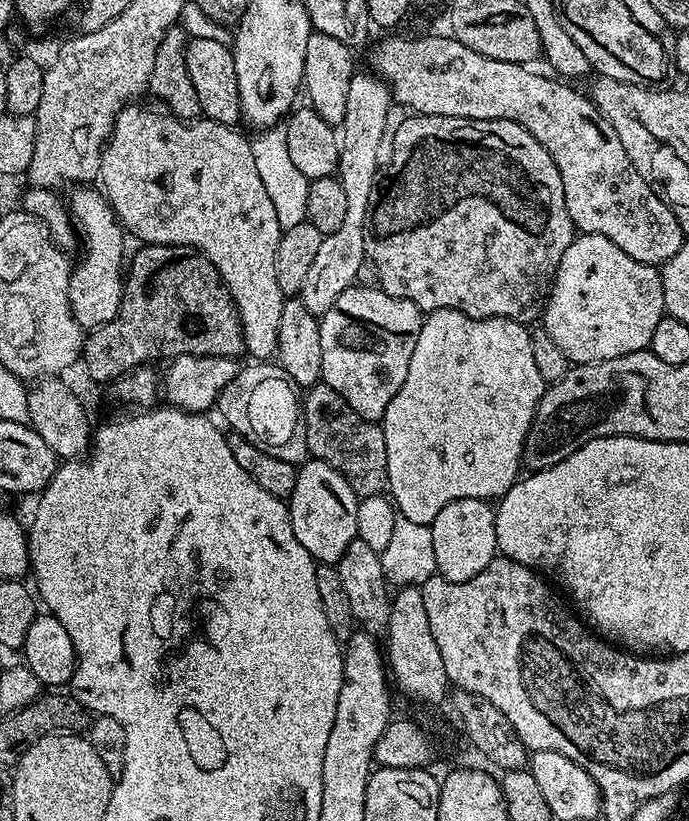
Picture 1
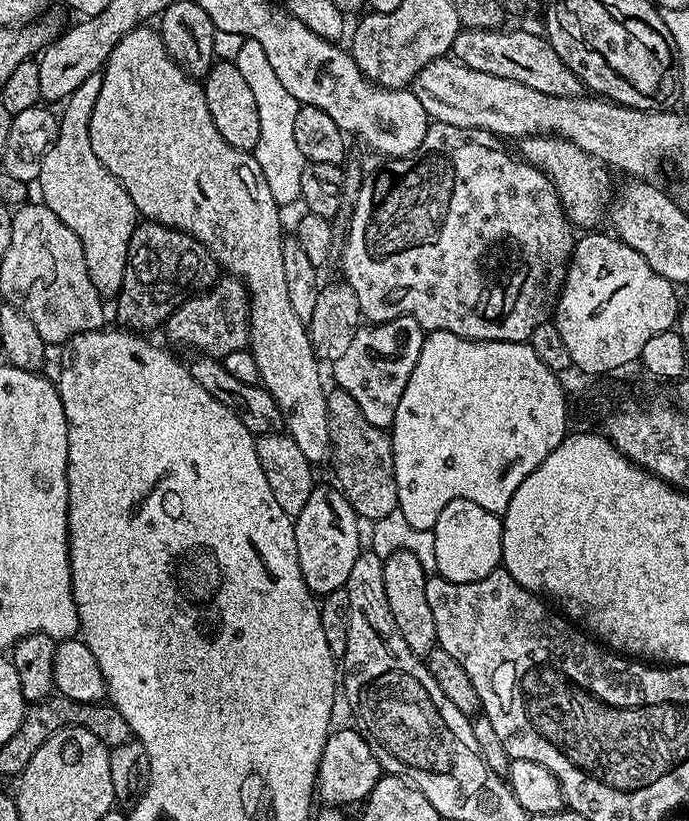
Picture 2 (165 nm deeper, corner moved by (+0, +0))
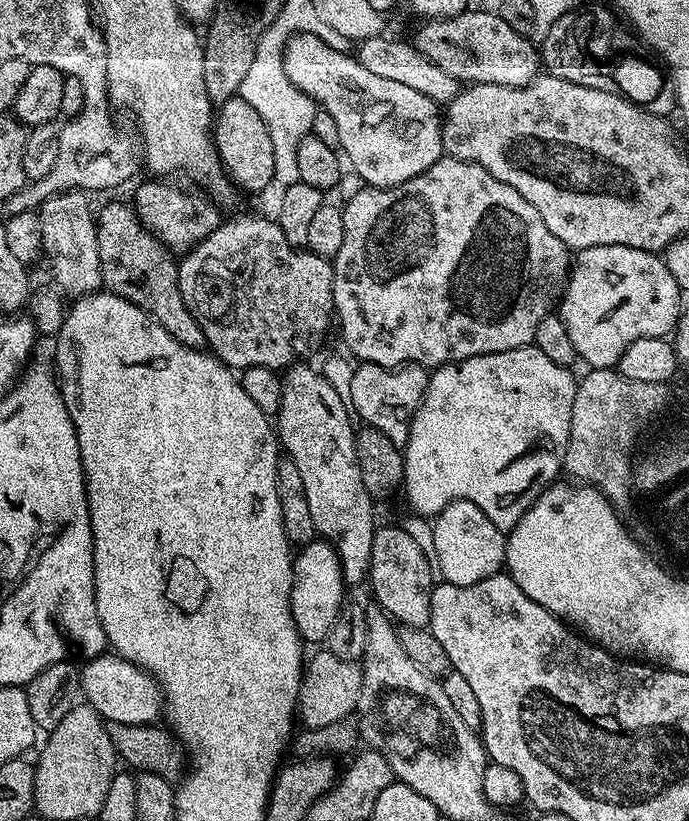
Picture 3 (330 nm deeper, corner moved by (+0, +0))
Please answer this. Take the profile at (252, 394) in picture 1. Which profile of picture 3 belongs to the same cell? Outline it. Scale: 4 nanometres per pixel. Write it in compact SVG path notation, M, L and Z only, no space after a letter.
M108 204L101 212L99 209L96 216L98 262L103 287L141 308L184 346L203 349L206 341L202 326L198 326L194 314L190 314L178 286L177 257L159 238L144 229L136 216L136 209L124 204Z

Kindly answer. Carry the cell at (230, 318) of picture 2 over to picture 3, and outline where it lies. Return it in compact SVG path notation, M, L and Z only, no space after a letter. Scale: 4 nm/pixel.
M232 216L221 219L220 225L211 232L198 246L194 246L188 252L183 253L178 264L178 286L182 292L182 298L194 314L198 326L202 326L202 334L207 347L233 370L243 370L250 366L266 366L277 370L287 370L297 363L307 352L312 352L324 340L324 335L328 332L328 327L334 324L334 309L332 306L332 291L334 290L334 278L332 277L332 260L326 256L319 256L307 250L297 249L290 242L286 242L286 234L282 234L280 225L275 219L264 216Z

